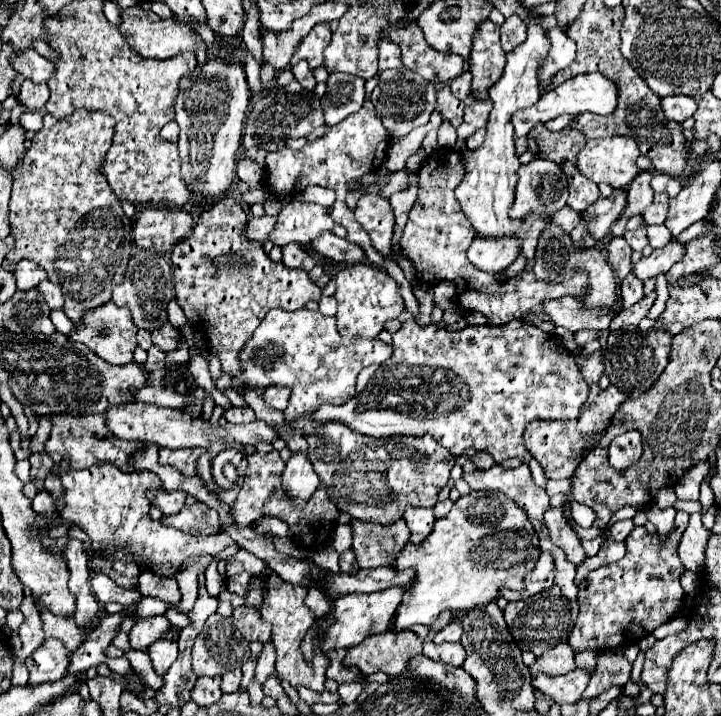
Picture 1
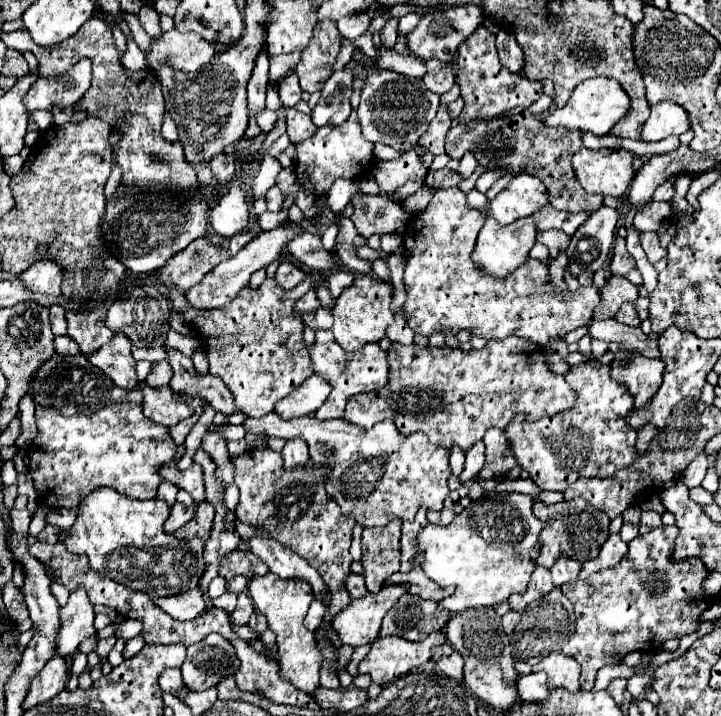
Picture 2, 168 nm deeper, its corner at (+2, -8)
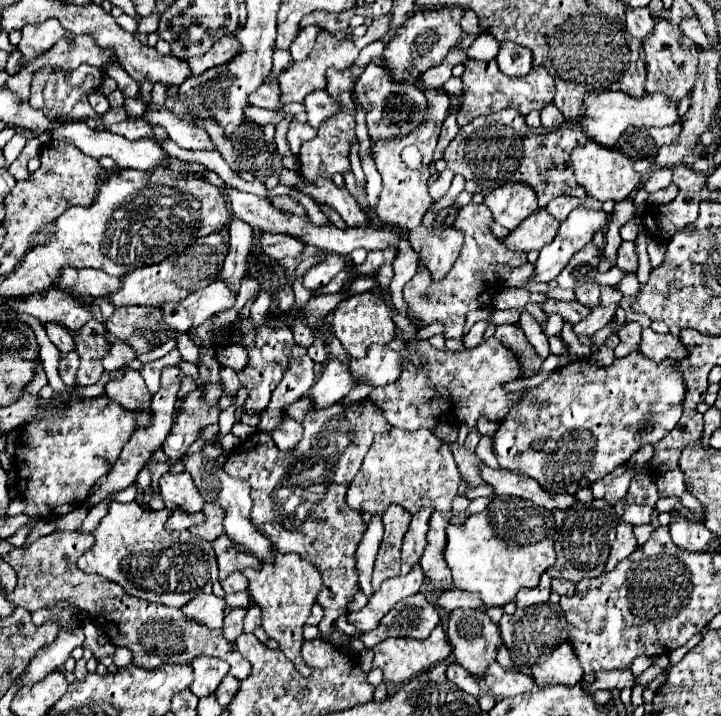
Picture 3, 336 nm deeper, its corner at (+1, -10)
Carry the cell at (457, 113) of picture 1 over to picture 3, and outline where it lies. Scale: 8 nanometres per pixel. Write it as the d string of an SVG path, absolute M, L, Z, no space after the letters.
M512 108L494 112L490 116L480 116L460 128L458 136L450 142L444 152L444 160L448 168L456 174L462 174L466 180L474 180L482 192L492 192L506 182L524 182L536 190L538 206L546 208L546 204L556 196L586 196L584 188L574 178L570 152L586 144L586 134L580 128L560 126L552 128L546 134L536 134L524 122L524 118Z

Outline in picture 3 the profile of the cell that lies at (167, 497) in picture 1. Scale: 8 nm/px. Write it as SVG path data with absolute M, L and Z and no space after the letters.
M174 510L172 516L166 522L166 528L168 530L188 530L190 526L203 523L204 520L205 516L202 511L200 511L200 514L186 514L182 510Z

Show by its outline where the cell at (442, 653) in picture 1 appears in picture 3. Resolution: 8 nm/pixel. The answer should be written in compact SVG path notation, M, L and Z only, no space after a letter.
M450 664L448 670L446 670L446 676L448 680L452 680L460 690L464 690L466 694L472 694L474 698L480 698L482 696L482 688L478 684L478 680L468 674L466 668L462 668L460 664Z

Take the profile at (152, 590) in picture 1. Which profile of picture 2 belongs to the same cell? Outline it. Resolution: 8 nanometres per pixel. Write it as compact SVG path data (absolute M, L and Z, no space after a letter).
M199 588L187 590L183 594L173 594L171 598L153 598L153 602L161 610L167 610L167 614L175 620L193 620L207 608L205 596Z

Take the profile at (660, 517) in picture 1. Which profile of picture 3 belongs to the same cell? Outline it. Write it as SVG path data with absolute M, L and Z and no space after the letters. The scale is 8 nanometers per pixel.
M626 504L622 512L622 520L630 524L648 524L652 518L652 508L642 504Z

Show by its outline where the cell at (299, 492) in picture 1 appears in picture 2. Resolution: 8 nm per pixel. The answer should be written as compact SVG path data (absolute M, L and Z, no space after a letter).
M299 438L291 440L285 444L283 448L283 460L285 460L285 468L291 472L291 470L297 470L301 466L305 466L305 462L309 462L309 454L307 454L307 444Z

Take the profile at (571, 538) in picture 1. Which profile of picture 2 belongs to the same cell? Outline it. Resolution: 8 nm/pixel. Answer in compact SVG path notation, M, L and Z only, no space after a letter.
M561 554L559 560L555 562L555 566L551 568L551 574L553 574L553 584L559 588L563 586L565 582L571 582L577 578L581 570L581 562L575 560L575 558L567 558L567 554Z

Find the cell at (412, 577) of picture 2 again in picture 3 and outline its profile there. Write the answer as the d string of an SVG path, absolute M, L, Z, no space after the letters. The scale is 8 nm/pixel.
M464 590L436 592L436 604L440 604L446 612L452 612L454 608L482 608L484 606L480 596L464 592Z

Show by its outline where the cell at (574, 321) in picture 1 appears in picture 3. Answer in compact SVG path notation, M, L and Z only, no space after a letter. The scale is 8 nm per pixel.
M650 328L642 330L642 344L640 344L640 352L644 356L648 356L650 360L682 360L684 356L688 356L688 350L684 348L684 344L680 344L680 338L674 334L656 334Z

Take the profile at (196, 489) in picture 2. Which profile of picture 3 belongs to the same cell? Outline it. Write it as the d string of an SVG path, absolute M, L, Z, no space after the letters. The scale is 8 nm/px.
M188 472L182 474L164 474L160 478L160 492L164 502L174 502L178 510L184 510L188 514L202 510L204 498L200 496L198 488L192 482L192 476Z

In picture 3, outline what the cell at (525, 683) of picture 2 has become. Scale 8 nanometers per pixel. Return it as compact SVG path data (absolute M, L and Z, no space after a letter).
M492 662L488 666L488 672L486 672L484 680L486 680L486 686L494 694L496 700L502 700L502 698L508 698L508 696L528 694L536 686L534 678L524 676L520 672L506 670L498 662Z

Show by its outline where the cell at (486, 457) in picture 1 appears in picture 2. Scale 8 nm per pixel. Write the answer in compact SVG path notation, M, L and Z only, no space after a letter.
M477 442L465 456L467 456L467 460L465 460L465 466L463 466L461 474L459 474L461 484L471 482L475 478L475 474L483 468L483 464L485 464L485 444Z

